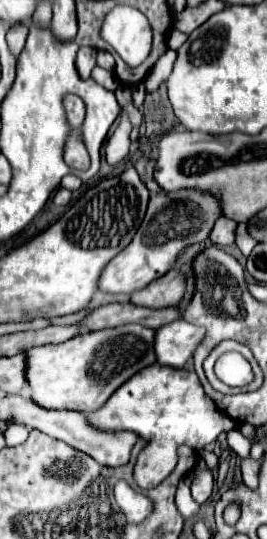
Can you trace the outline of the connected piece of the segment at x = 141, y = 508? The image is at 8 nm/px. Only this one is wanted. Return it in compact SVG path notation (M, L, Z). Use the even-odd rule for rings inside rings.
M116 482L114 486L116 503L126 514L128 522L142 522L152 512L152 500L134 492L126 482Z

